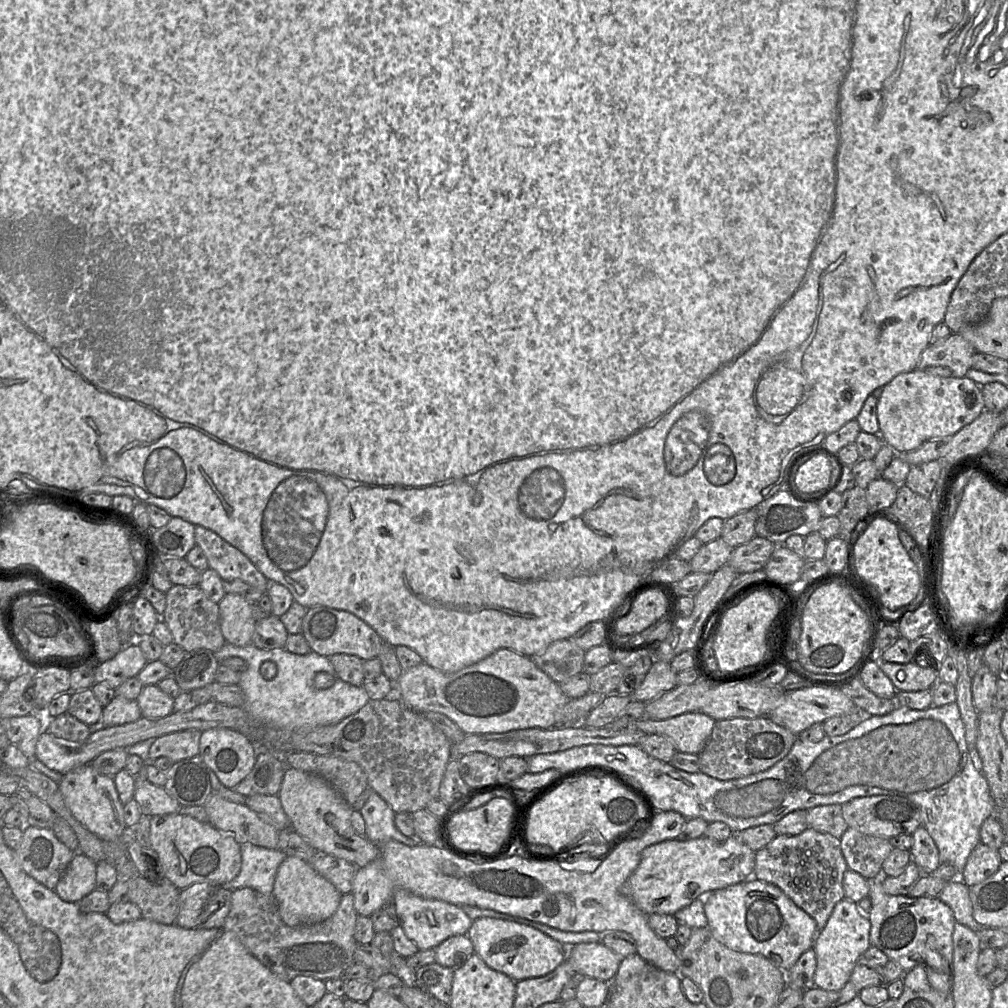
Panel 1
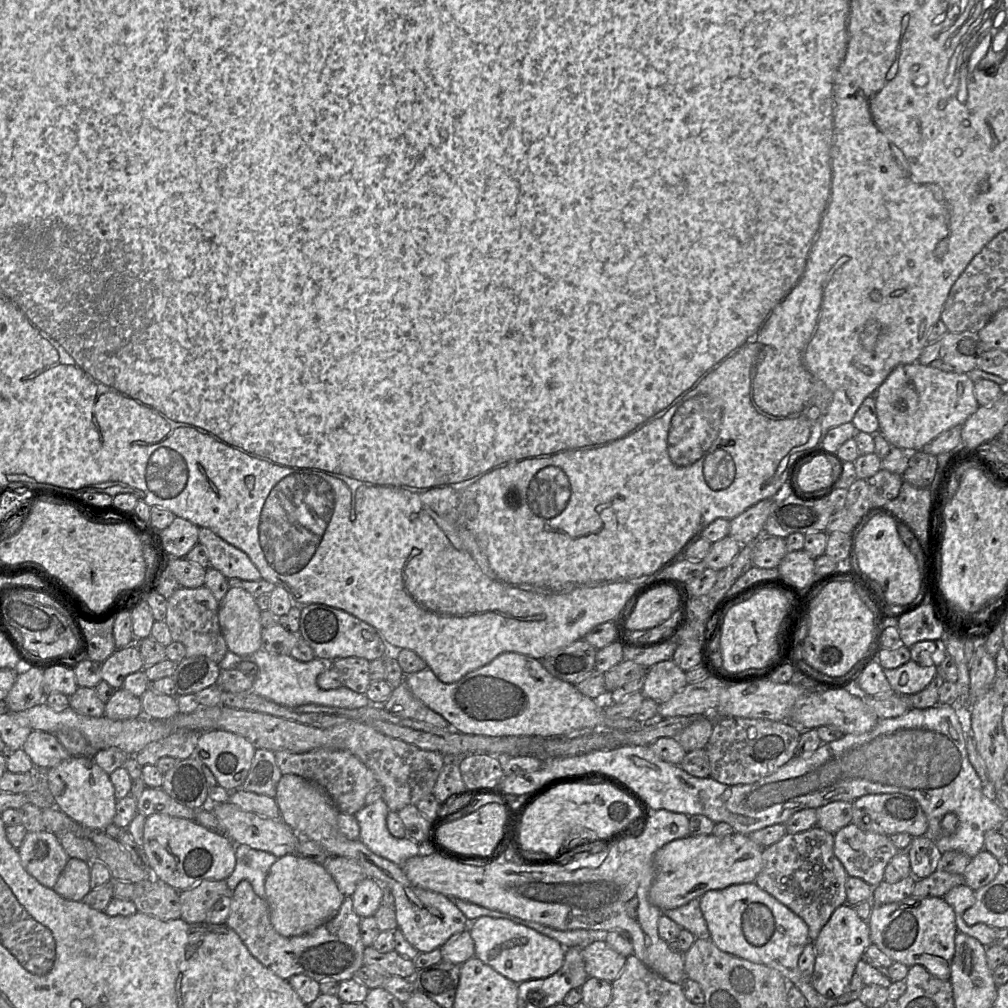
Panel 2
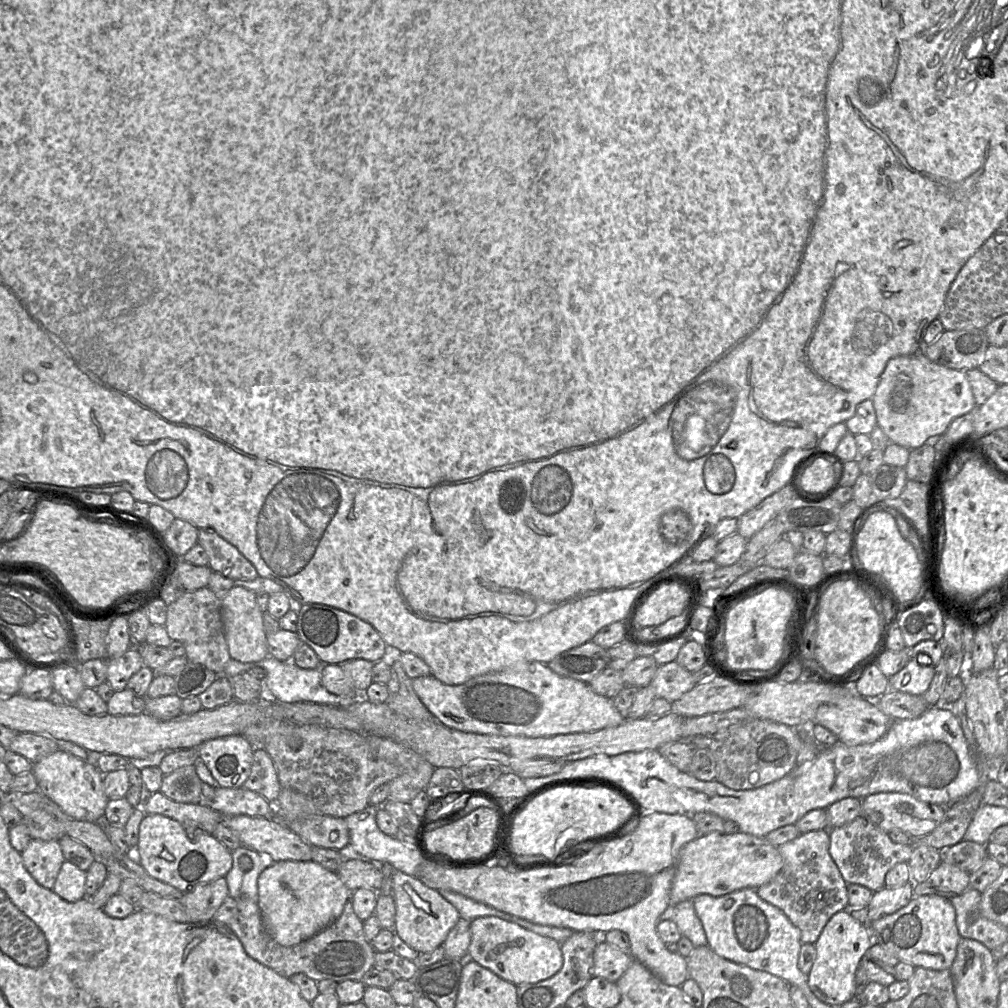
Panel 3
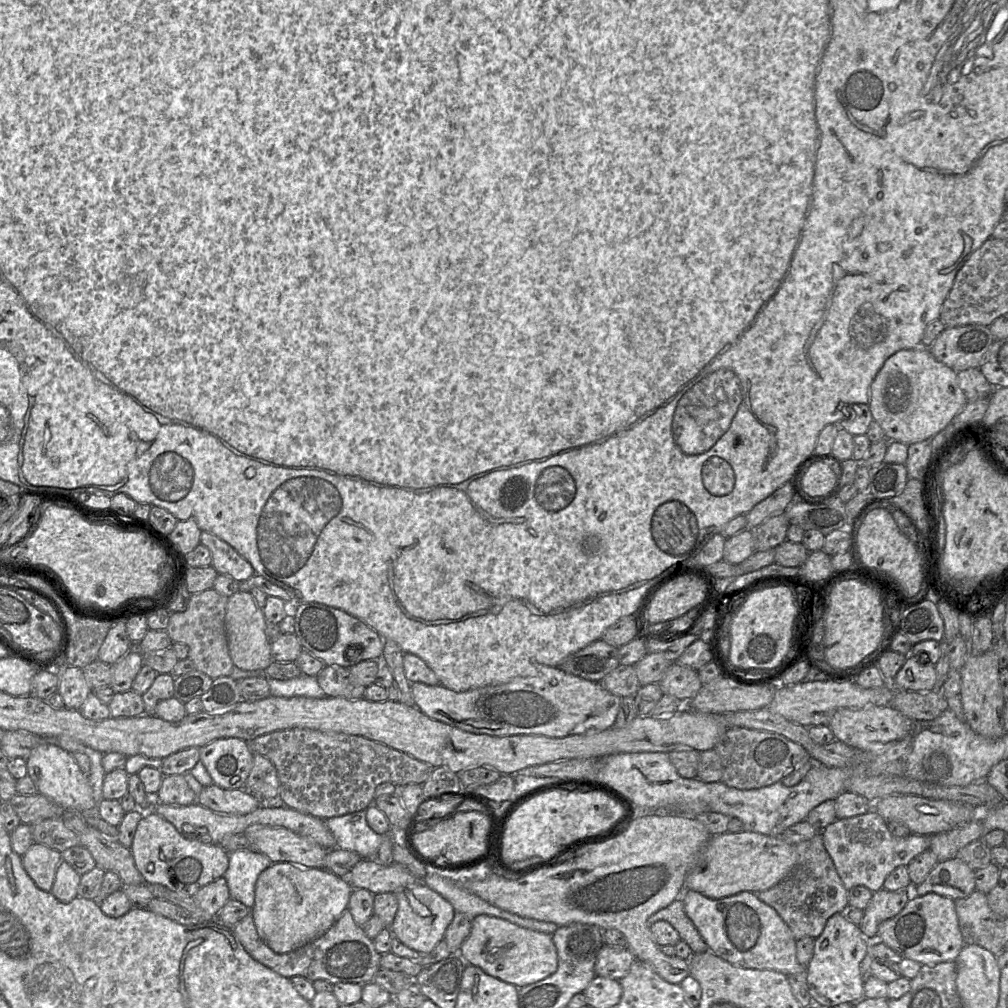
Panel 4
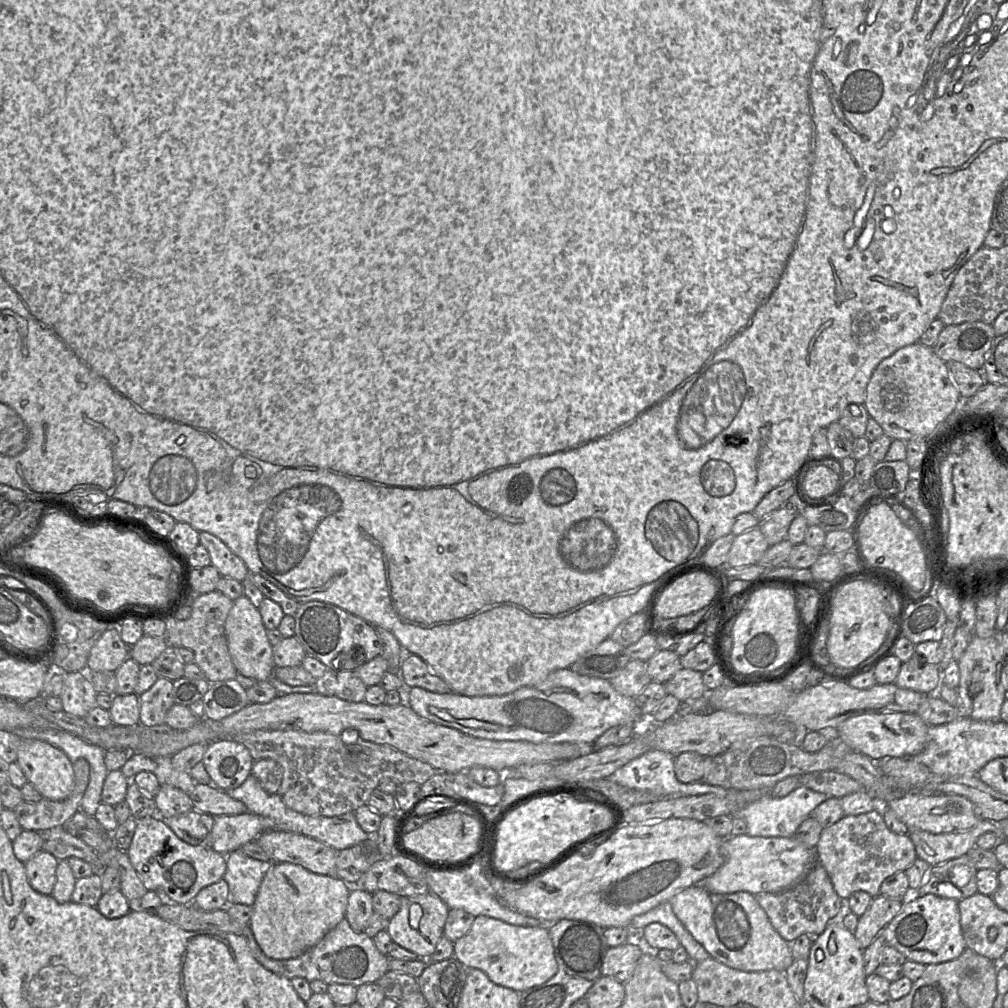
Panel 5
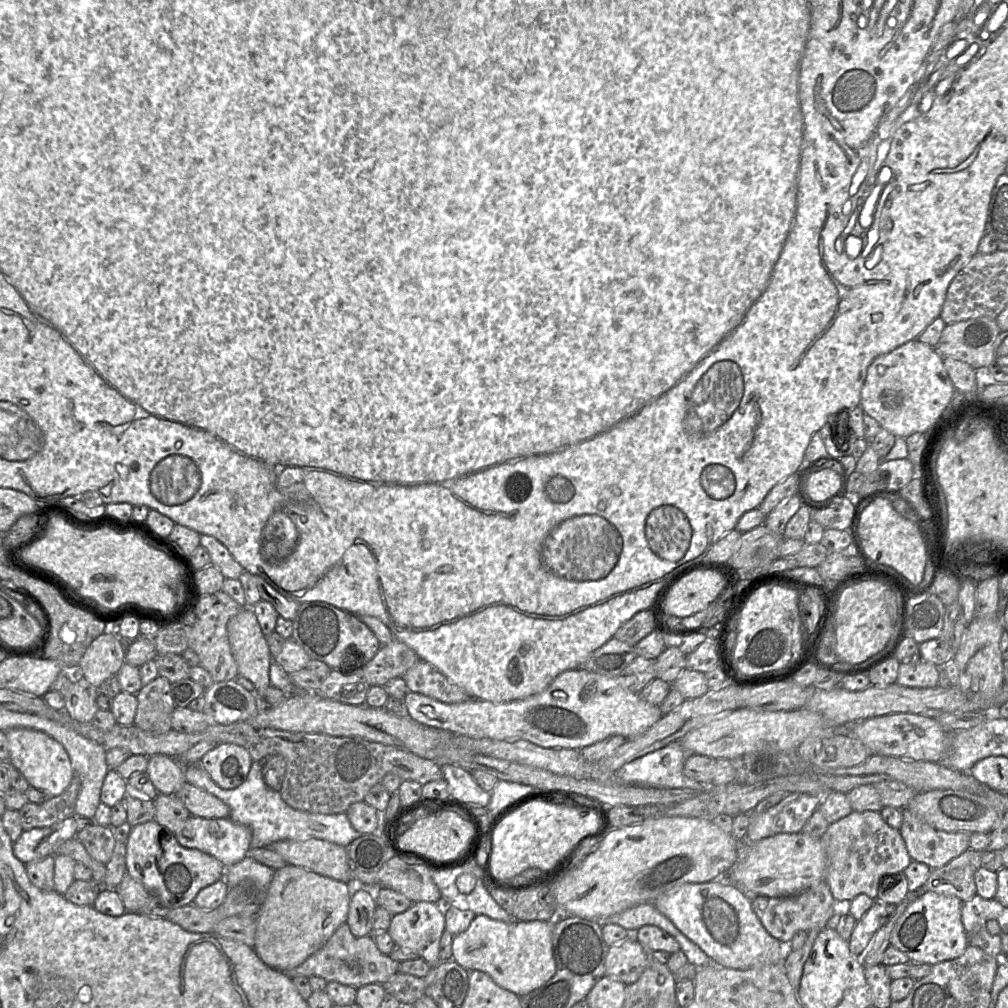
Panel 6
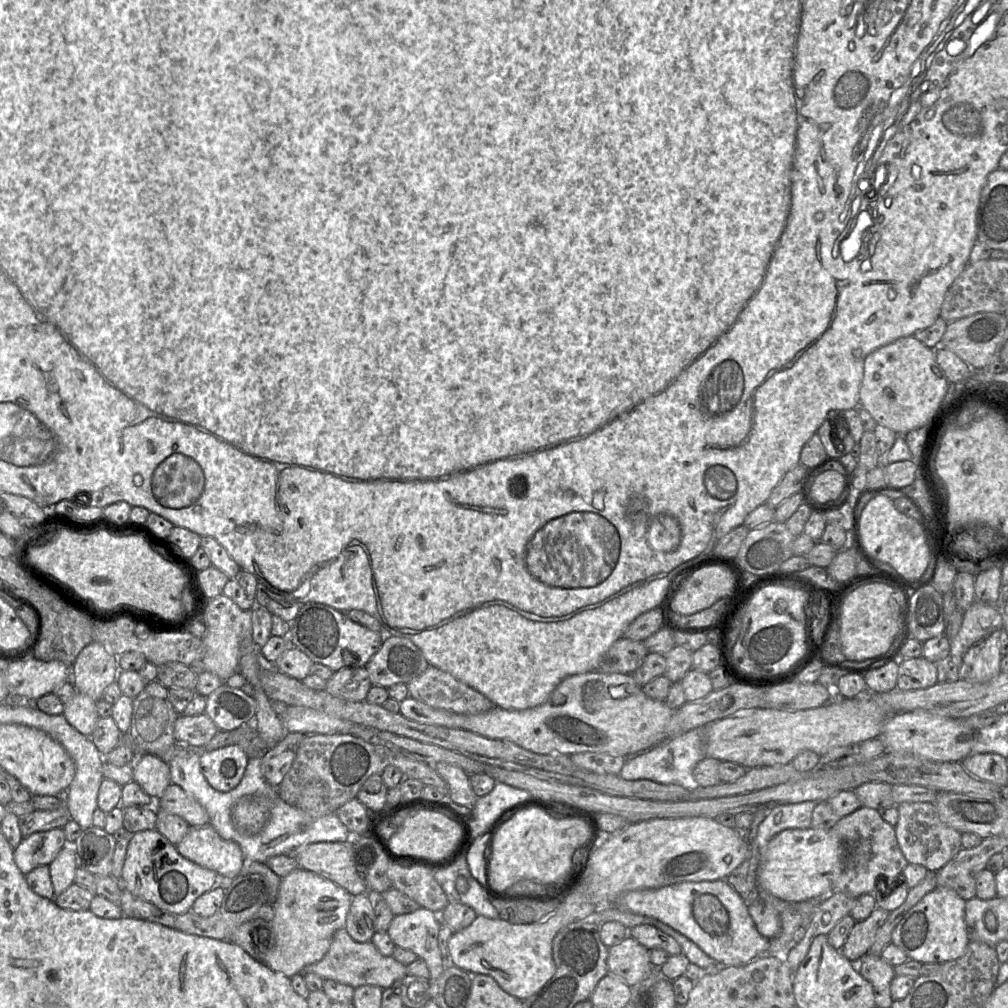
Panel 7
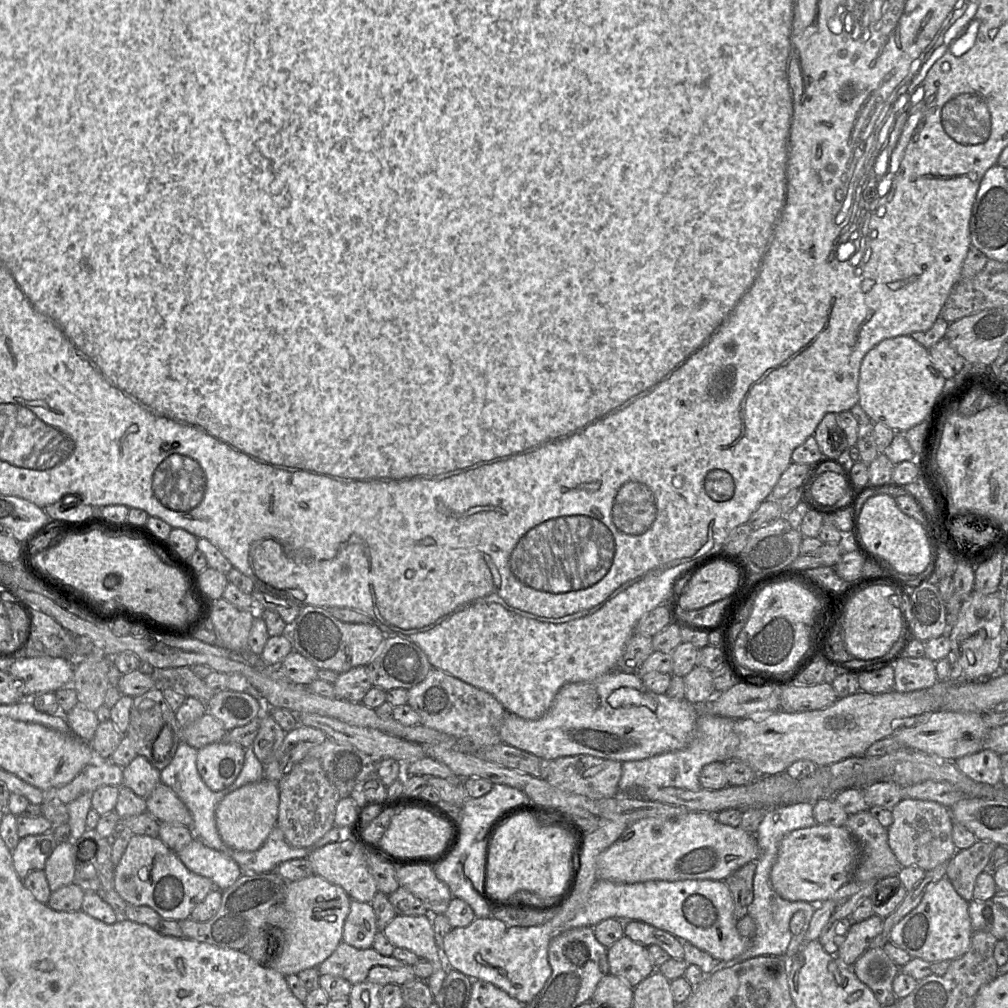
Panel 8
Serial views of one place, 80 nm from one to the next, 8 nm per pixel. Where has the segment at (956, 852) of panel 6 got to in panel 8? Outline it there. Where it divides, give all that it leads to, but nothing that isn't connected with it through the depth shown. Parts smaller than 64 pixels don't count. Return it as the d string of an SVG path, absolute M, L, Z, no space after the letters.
M902 798L892 808L892 814L888 843L903 867L918 866L928 871L948 863L958 851L952 838L954 820L949 808L935 801Z

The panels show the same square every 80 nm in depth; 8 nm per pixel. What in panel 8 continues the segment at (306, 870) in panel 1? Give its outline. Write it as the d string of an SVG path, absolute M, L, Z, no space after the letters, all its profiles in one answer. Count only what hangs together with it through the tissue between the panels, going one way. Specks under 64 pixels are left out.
M313 873L288 882L284 906L289 913L289 922L283 930L284 944L281 953L268 965L284 976L317 968L342 941L344 921L350 911L351 901L342 887Z

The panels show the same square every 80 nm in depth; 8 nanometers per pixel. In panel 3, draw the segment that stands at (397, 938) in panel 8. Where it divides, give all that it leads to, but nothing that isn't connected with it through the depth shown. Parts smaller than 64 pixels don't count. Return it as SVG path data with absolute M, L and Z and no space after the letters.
M394 870L392 896L396 904L393 931L419 953L428 953L443 945L449 931L461 918L458 910L441 893L417 876Z

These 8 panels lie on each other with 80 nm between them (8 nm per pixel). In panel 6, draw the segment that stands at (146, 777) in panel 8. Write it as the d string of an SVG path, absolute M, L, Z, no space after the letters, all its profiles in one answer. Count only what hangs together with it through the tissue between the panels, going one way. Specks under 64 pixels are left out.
M165 755L149 756L146 774L159 794L175 794L186 782L183 765Z

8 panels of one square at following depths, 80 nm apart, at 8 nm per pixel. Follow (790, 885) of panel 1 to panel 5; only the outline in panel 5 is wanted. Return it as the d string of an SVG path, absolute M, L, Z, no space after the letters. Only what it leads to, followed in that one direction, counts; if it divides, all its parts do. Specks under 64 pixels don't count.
M819 862L794 887L777 894L760 893L755 895L755 899L767 914L773 928L788 943L792 943L802 934L811 937L820 935L829 920L838 914L847 901L837 895L825 868Z

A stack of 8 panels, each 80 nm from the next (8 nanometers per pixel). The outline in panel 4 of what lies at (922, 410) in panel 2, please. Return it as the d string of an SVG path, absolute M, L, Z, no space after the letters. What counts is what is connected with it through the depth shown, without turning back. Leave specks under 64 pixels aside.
M928 348L902 349L890 356L876 374L870 385L869 408L873 420L883 429L889 441L910 445L931 439L951 423L967 403L957 382L957 372L939 362Z

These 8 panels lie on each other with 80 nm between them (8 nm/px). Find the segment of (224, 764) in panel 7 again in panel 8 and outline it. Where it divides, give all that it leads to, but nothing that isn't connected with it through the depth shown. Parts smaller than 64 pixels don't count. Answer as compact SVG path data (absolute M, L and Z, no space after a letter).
M218 742L197 753L197 770L212 791L230 786L239 776L245 760L245 748L239 744Z

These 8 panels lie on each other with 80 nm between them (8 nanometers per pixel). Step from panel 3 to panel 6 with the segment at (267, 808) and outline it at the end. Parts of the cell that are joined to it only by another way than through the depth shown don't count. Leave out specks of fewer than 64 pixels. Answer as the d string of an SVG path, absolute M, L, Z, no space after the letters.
M187 782L175 795L183 801L192 816L206 819L230 817L230 808L227 804L207 791Z

